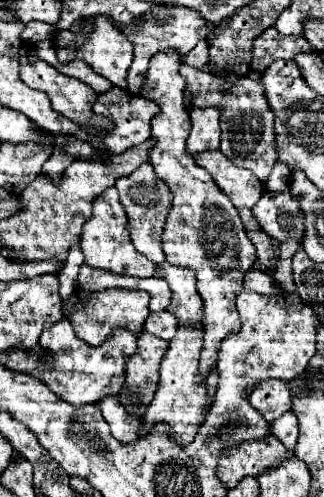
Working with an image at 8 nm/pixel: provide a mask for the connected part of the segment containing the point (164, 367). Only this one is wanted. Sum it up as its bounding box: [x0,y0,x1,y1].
[141,260,209,444]

